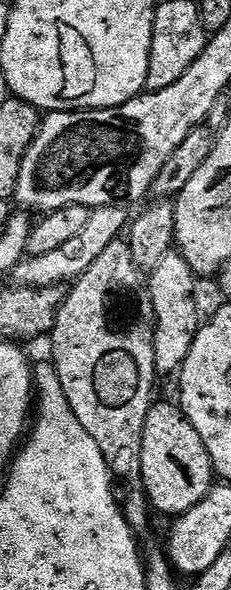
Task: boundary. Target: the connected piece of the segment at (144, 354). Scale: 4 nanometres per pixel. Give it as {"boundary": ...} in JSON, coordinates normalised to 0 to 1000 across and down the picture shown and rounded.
{"boundary":[[[519,403],[381,451],[381,458],[281,497],[268,520],[234,547],[234,603],[225,614],[260,634],[277,668],[364,729],[398,736],[433,769],[450,769],[481,802],[511,807],[580,834],[610,836],[615,737],[667,671],[667,554],[675,532],[658,525],[649,483],[610,454],[580,442],[558,412]]]}

